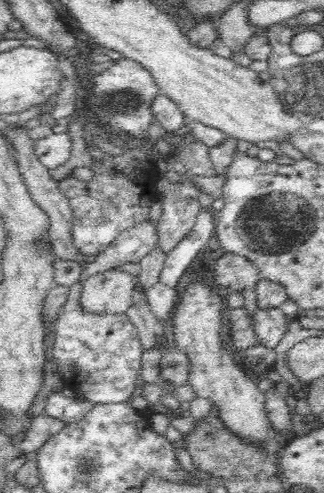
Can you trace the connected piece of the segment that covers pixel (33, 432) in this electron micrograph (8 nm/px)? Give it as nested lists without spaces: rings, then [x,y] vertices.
[[[45,413],[30,419],[26,437],[17,446],[23,455],[33,455],[33,450],[38,450],[51,436],[59,433],[67,423],[53,419]]]

